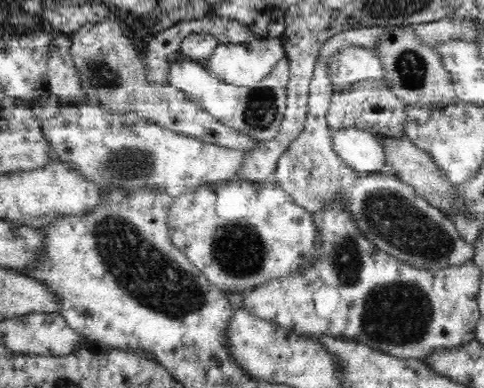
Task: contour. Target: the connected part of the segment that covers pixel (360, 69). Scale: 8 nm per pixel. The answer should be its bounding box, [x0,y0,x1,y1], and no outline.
[328,46,385,90]

